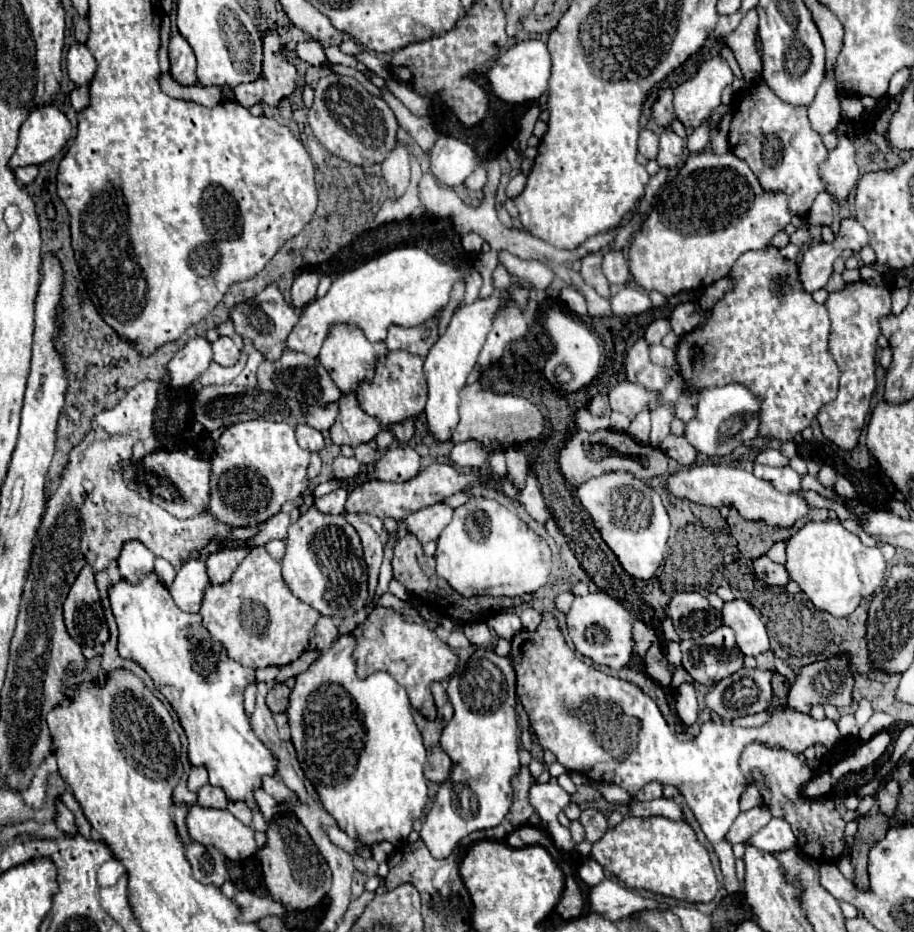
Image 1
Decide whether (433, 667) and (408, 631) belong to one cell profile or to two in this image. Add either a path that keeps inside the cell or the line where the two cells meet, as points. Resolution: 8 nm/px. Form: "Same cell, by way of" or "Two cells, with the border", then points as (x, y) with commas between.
Same cell, by way of (420, 652)

